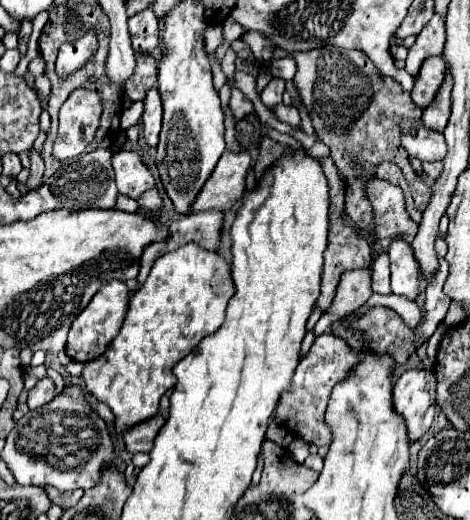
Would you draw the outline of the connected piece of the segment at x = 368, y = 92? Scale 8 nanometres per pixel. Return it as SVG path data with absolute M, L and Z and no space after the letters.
M327 46L321 50L309 50L305 54L293 54L293 58L297 62L297 74L293 80L299 88L303 104L309 110L309 116L313 120L313 128L315 128L319 140L329 146L331 158L335 160L339 172L343 172L343 176L347 178L347 198L345 198L347 216L369 236L371 242L375 242L375 238L373 238L373 214L371 214L371 204L365 198L365 184L369 178L374 176L376 166L383 160L389 160L401 168L405 180L409 182L415 206L417 206L417 210L423 212L427 208L431 192L429 192L429 186L411 168L409 154L405 154L405 148L401 146L401 138L399 138L401 118L417 118L417 120L421 118L421 108L417 104L413 104L409 92L405 92L401 88L401 84L397 84L393 78L381 74L377 70L377 66L359 50L345 50L345 48Z

